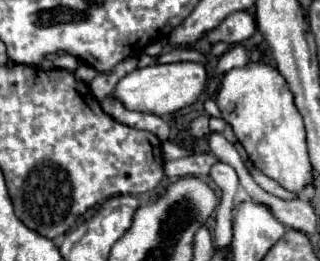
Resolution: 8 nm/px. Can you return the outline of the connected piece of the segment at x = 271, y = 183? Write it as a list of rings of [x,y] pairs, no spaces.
[[[253,168],[253,172],[251,172],[251,176],[255,178],[255,182],[265,190],[265,192],[269,192],[269,194],[273,194],[273,196],[277,196],[277,198],[281,198],[281,200],[291,200],[291,198],[299,198],[299,194],[291,194],[291,192],[287,192],[287,190],[283,190],[275,180],[271,180],[271,178],[267,178],[267,176],[263,176],[257,168]]]

